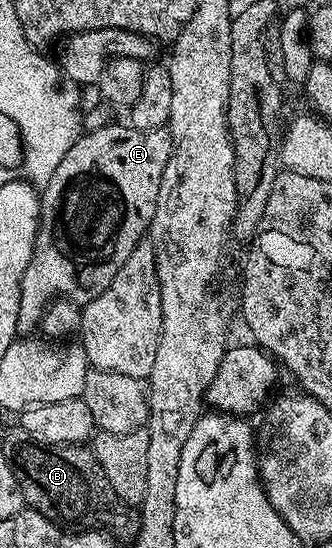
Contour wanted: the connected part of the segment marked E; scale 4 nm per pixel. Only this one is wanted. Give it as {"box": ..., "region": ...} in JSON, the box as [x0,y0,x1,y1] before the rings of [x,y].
{"box":[18,123,174,335],"region":[[[111,123],[99,130],[83,132],[76,143],[72,143],[72,147],[68,147],[68,155],[64,155],[64,159],[60,159],[60,167],[56,167],[56,171],[52,171],[52,175],[45,178],[43,188],[40,193],[42,203],[42,216],[38,219],[38,234],[36,235],[36,243],[32,251],[32,259],[28,259],[28,267],[24,271],[24,279],[20,283],[20,311],[18,312],[18,331],[22,335],[30,335],[33,329],[39,328],[42,319],[42,310],[50,306],[51,301],[65,299],[74,301],[79,307],[87,305],[92,299],[96,299],[96,295],[104,295],[104,291],[108,291],[108,287],[112,283],[112,279],[116,275],[116,271],[126,262],[128,255],[132,255],[132,251],[147,236],[152,219],[156,215],[156,199],[160,195],[160,179],[164,179],[164,167],[168,167],[168,159],[174,150],[174,140],[170,138],[169,128],[149,129],[148,131],[140,131],[129,123]]]}

